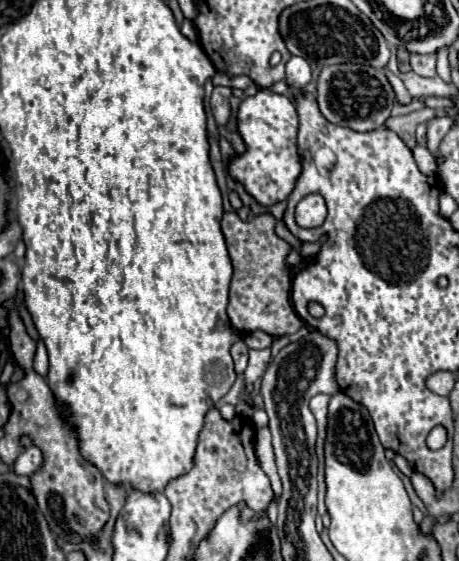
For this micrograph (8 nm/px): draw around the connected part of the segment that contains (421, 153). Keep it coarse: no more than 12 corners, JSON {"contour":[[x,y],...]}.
{"contour":[[417,144],[415,160],[421,172],[437,172],[435,158],[427,146]]}

